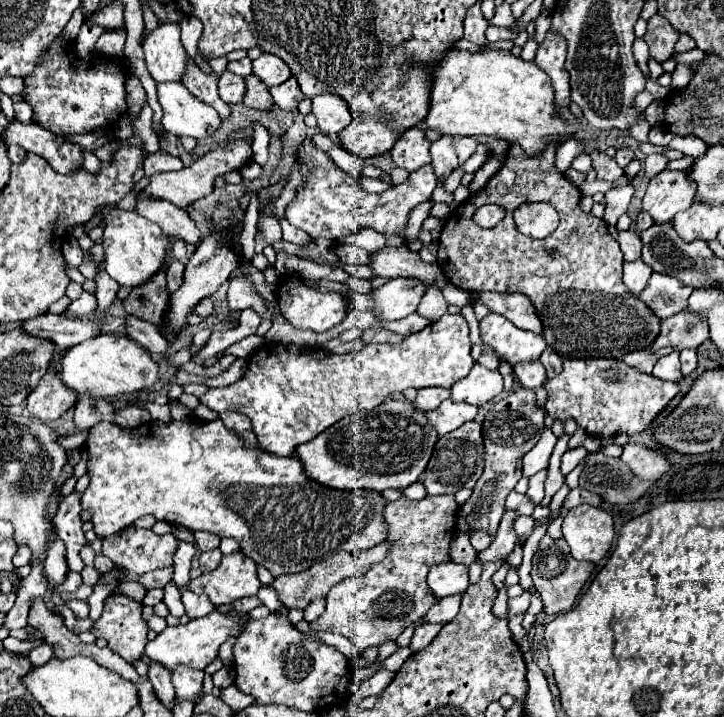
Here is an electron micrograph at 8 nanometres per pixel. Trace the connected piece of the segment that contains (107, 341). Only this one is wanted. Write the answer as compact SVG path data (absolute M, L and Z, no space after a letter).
M102 333L70 347L60 363L62 381L78 395L88 395L96 399L114 399L120 395L138 393L142 389L150 389L158 381L158 363L152 361L150 353L132 339L116 337L110 333Z

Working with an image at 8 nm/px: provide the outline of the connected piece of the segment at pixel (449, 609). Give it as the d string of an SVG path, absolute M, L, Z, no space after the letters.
M442 597L442 599L438 599L436 603L434 603L434 607L432 607L432 613L428 615L428 617L424 617L428 623L448 623L448 621L452 621L454 617L456 617L456 613L458 613L458 609L460 609L460 597Z

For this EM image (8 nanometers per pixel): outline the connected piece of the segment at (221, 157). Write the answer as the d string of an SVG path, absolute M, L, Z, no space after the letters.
M250 139L228 141L226 145L222 145L222 147L214 149L214 151L210 151L210 153L206 153L204 157L196 159L190 167L184 167L182 171L152 175L150 183L148 183L148 191L150 191L150 195L158 195L158 199L166 199L166 201L178 205L180 209L186 209L196 199L202 199L202 197L212 193L214 179L218 175L226 175L230 171L238 171L246 163L250 163L250 159L252 159L252 141Z

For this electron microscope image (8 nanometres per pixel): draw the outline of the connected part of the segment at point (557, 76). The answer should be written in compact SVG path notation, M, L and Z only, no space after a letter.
M554 33L546 35L546 41L538 47L534 63L550 77L554 87L554 107L570 107L570 83L568 71L564 69L566 41Z

